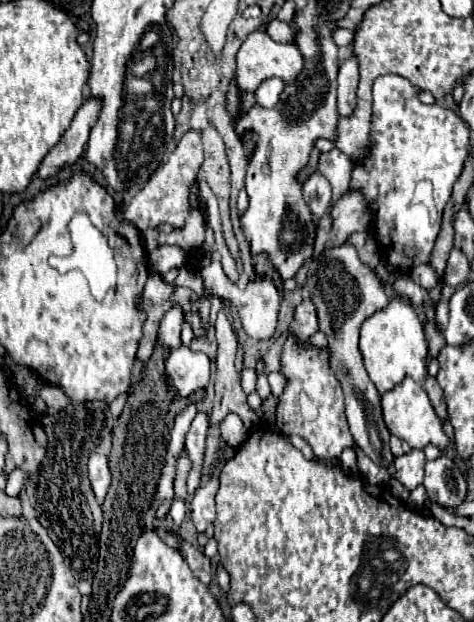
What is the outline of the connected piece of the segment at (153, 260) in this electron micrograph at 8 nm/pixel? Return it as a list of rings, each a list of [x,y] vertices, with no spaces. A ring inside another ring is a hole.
[[[161,245],[155,251],[149,253],[149,265],[155,273],[165,273],[173,267],[185,267],[187,263],[187,251],[183,251],[177,245]]]

